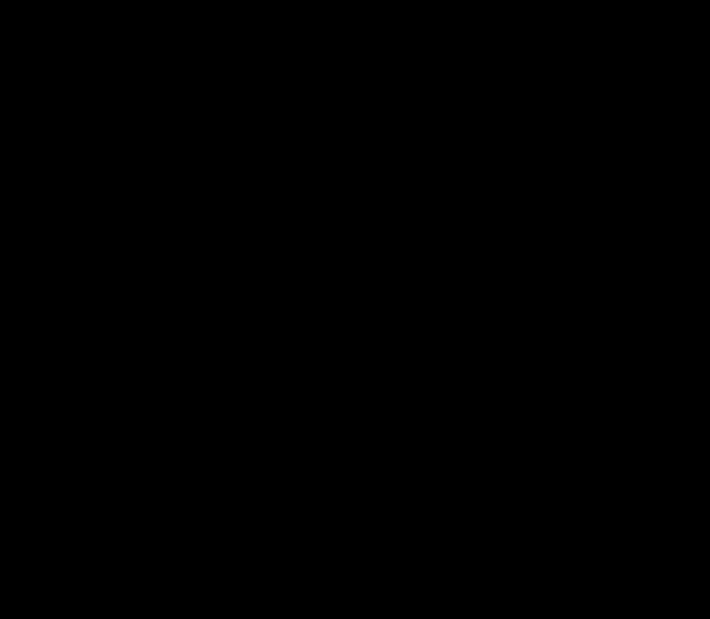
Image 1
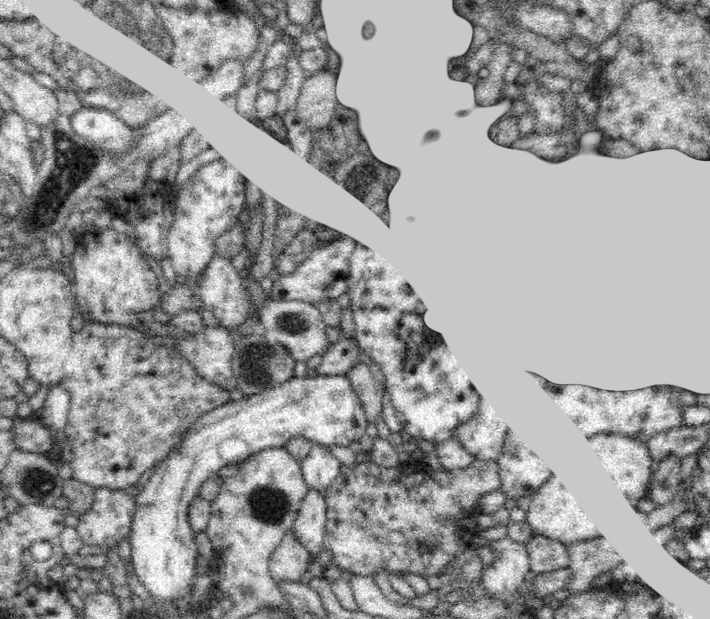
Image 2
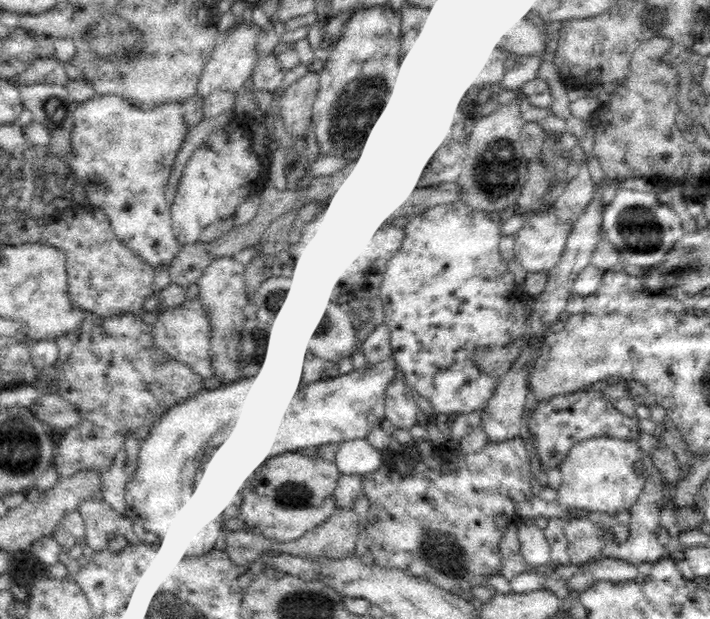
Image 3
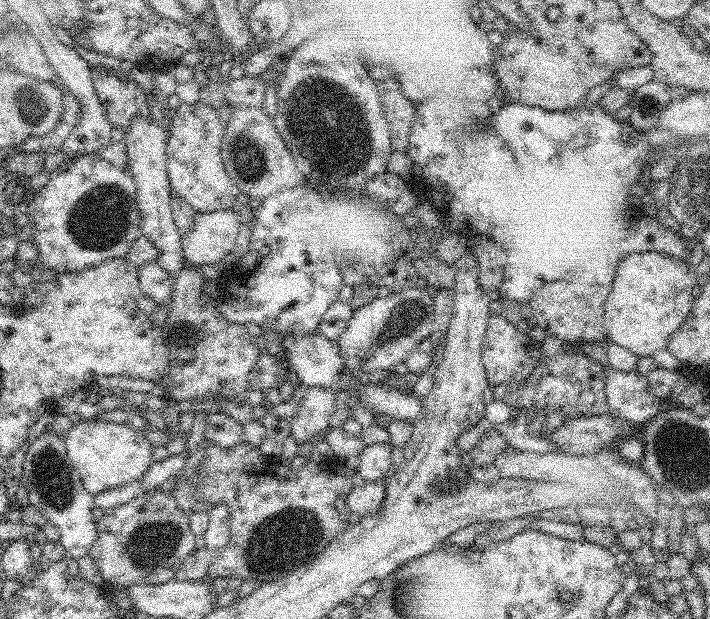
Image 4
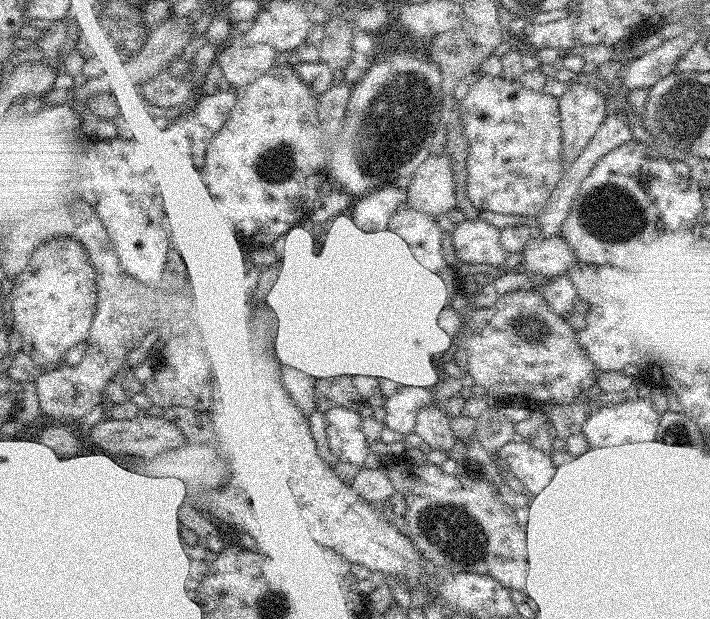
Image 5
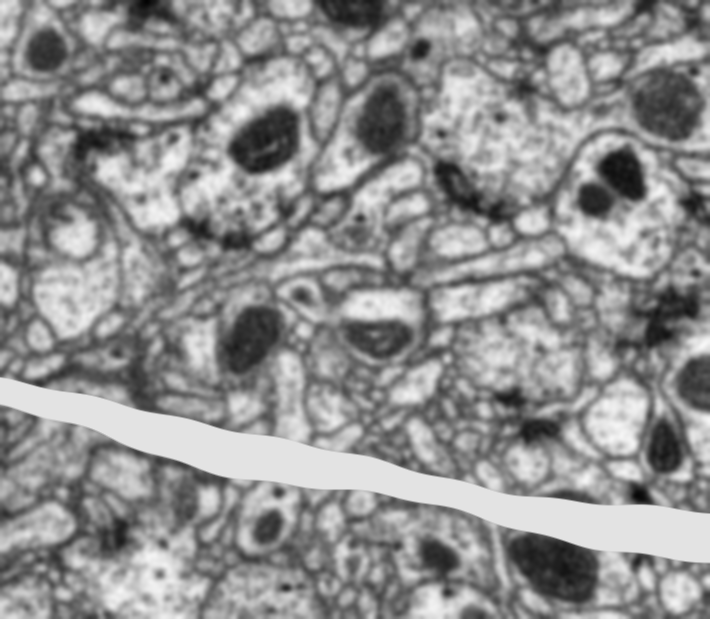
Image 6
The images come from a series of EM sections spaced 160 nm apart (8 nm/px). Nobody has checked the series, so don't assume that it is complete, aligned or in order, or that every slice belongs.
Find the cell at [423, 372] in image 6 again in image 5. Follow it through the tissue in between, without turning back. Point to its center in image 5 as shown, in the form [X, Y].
[401, 408]

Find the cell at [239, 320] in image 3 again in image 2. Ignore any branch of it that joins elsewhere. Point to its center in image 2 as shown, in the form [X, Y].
[222, 288]

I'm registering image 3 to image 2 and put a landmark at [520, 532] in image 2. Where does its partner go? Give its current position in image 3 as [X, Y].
[552, 521]

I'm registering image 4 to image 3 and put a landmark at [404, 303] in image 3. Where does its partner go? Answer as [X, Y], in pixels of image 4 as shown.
[323, 293]

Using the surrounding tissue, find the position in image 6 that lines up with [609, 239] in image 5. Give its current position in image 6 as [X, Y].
[603, 224]

